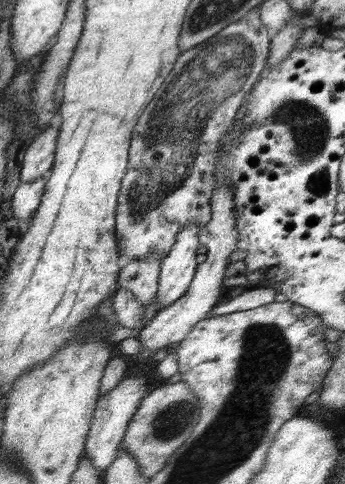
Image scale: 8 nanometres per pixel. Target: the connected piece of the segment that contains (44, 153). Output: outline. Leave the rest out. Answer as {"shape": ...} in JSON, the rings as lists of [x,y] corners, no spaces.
{"shape":[[[49,126],[35,136],[25,151],[21,165],[21,182],[32,182],[45,177],[55,163],[59,129]]]}

